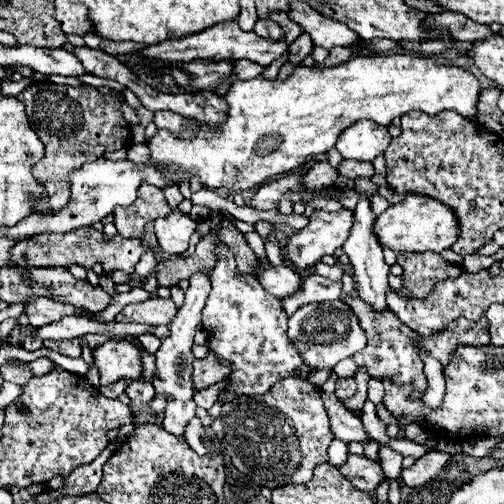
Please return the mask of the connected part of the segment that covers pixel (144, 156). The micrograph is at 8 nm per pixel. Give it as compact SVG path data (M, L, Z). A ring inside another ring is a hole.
M146 143L133 144L128 152L127 158L136 164L150 164L149 149Z

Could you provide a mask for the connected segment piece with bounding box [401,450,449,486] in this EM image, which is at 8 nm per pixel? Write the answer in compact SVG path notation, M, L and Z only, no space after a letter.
M431 450L427 454L423 454L411 468L405 468L401 472L401 478L405 478L405 482L409 486L419 486L425 484L427 480L431 480L449 460L447 452L439 452L439 450Z

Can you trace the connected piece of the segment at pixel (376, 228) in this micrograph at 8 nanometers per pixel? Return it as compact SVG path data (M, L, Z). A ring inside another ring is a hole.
M407 194L403 202L389 206L383 214L377 216L373 224L373 232L383 248L389 248L393 252L443 252L453 246L457 240L457 228L455 214L445 204L437 204L437 200L431 200L427 196L419 194Z

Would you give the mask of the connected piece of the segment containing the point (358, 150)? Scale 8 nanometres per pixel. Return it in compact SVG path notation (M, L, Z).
M363 120L359 124L351 124L351 128L343 130L335 148L343 158L353 160L375 160L379 154L387 150L391 136L387 128L379 124L371 124L371 120Z

